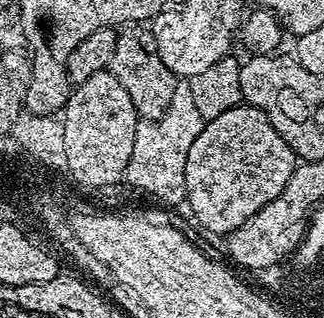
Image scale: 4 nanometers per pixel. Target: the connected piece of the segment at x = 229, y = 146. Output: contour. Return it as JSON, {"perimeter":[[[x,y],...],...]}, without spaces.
{"perimeter":[[[239,105],[207,122],[188,149],[186,197],[194,219],[206,231],[229,237],[288,185],[296,166],[294,150],[260,109]]]}

